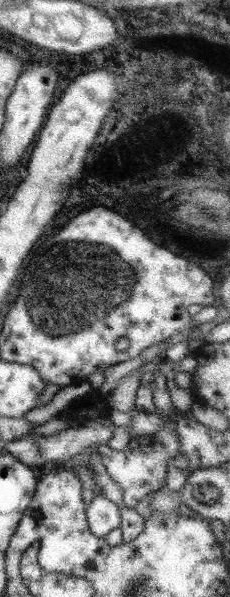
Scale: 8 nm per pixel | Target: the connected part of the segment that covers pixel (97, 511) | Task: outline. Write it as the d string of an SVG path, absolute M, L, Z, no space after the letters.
M95 495L86 509L90 532L98 538L104 538L111 530L120 528L122 519L119 508L103 495Z

